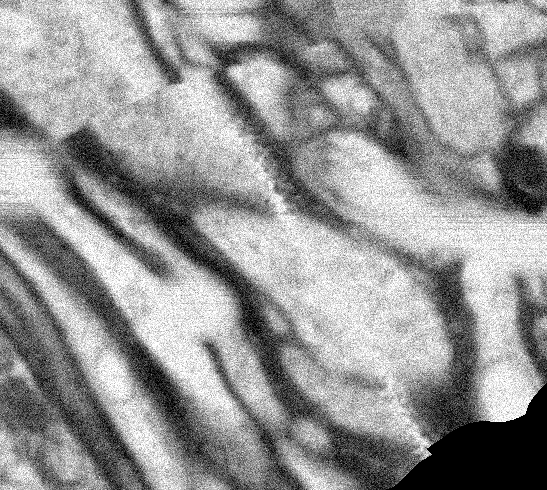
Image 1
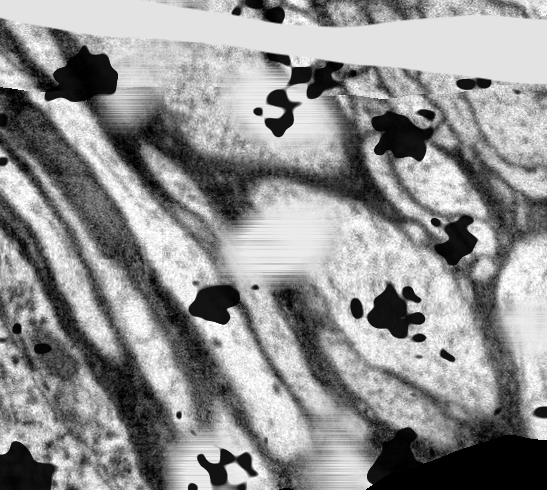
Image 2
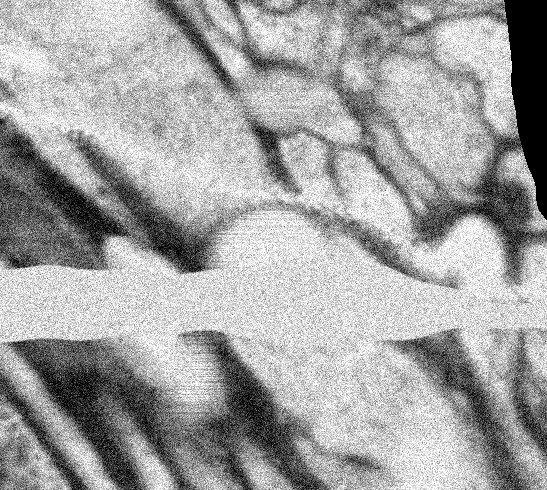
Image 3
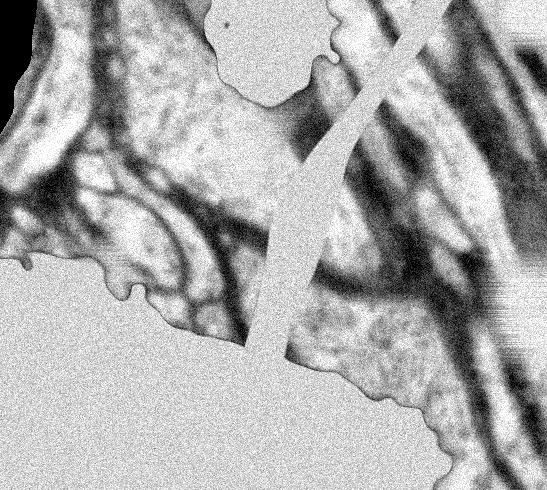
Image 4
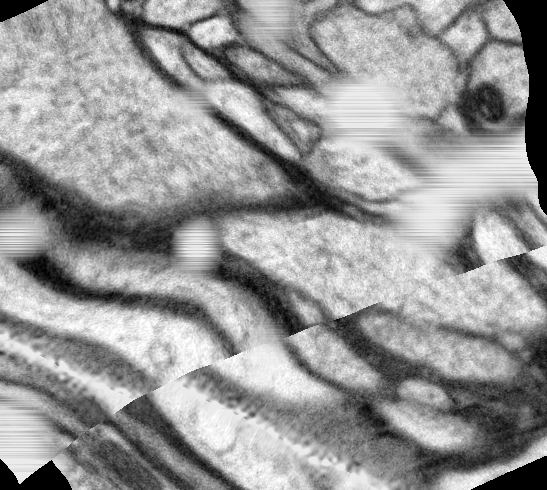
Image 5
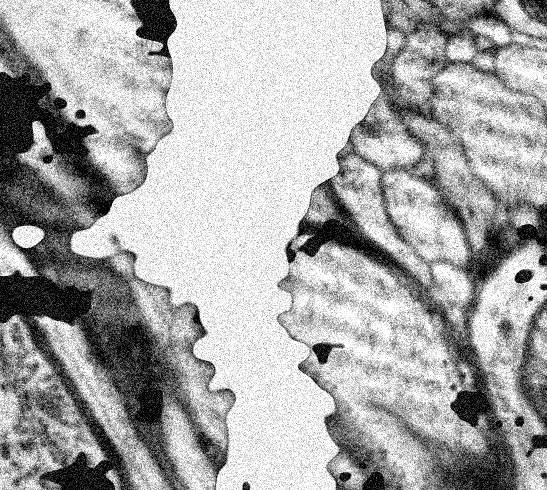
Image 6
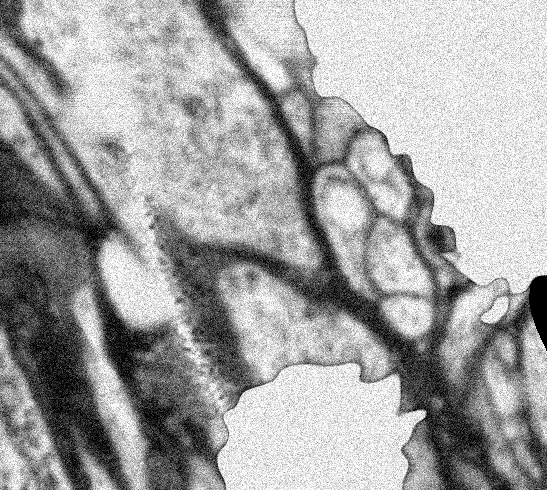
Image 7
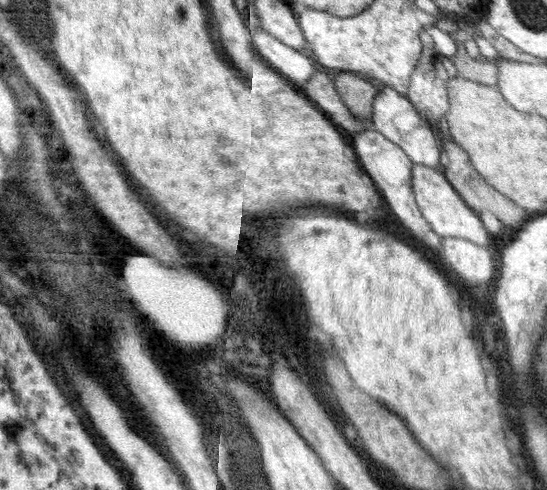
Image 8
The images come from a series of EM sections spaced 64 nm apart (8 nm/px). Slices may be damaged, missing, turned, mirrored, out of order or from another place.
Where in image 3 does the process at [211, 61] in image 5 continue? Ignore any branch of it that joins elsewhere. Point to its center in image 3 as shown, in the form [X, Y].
[221, 12]

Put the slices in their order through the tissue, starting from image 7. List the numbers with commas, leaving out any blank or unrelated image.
7, 8, 3, 6, 4, 2, 1, 5

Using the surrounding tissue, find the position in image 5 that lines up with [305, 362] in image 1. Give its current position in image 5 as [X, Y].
[393, 327]

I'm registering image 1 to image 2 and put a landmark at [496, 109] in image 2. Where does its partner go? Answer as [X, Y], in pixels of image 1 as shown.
[436, 83]

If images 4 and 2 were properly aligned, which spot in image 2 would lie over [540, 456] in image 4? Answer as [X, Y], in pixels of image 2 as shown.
[8, 31]

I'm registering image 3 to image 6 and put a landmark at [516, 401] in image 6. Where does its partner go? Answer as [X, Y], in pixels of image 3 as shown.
[518, 429]

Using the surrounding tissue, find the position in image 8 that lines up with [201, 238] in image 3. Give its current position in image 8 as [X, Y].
[252, 208]

